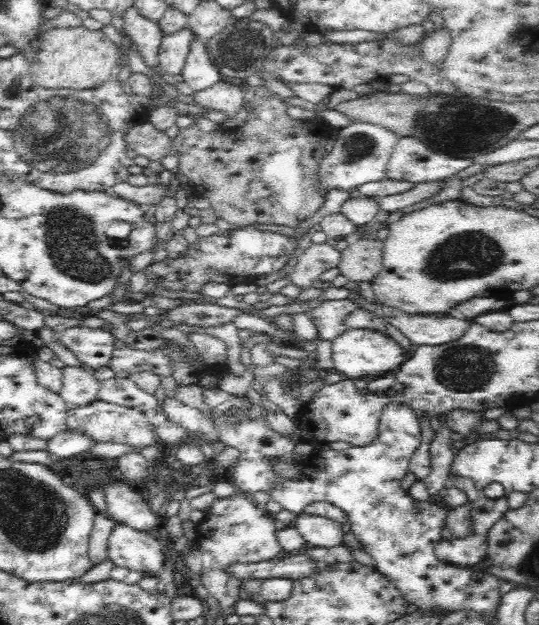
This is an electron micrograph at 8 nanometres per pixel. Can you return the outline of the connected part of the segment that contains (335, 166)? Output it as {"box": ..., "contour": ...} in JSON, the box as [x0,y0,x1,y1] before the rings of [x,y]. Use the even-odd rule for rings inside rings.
{"box":[315,122,399,190],"contour":[[[351,122],[339,129],[334,150],[330,156],[322,157],[315,176],[322,188],[340,188],[340,190],[357,189],[365,182],[374,182],[385,177],[386,165],[392,155],[399,137],[391,130],[368,122]]]}

